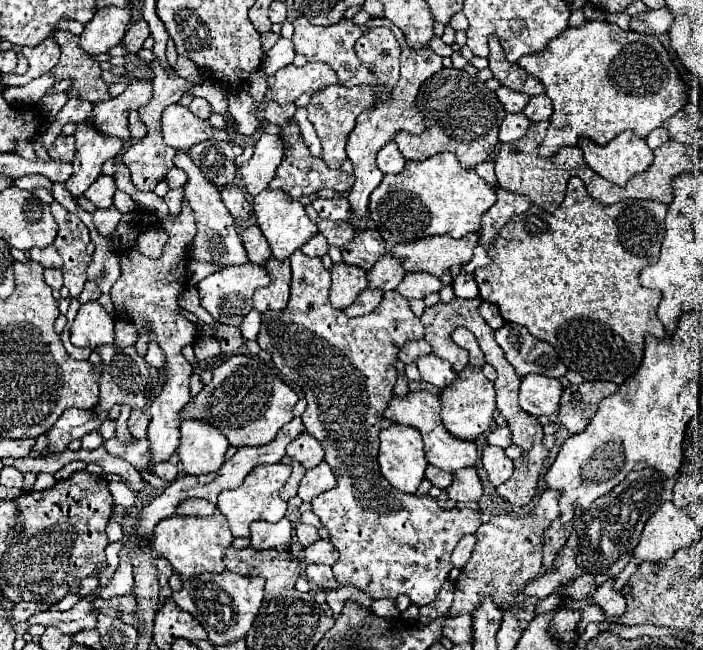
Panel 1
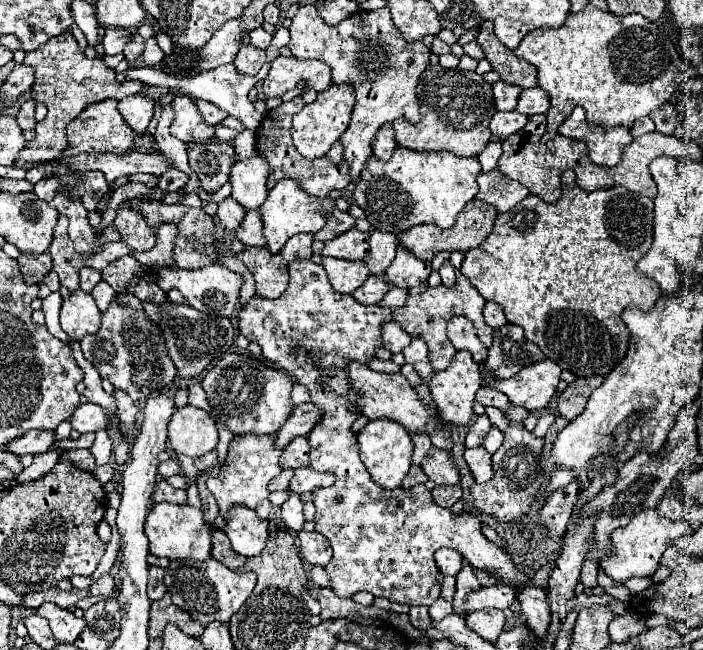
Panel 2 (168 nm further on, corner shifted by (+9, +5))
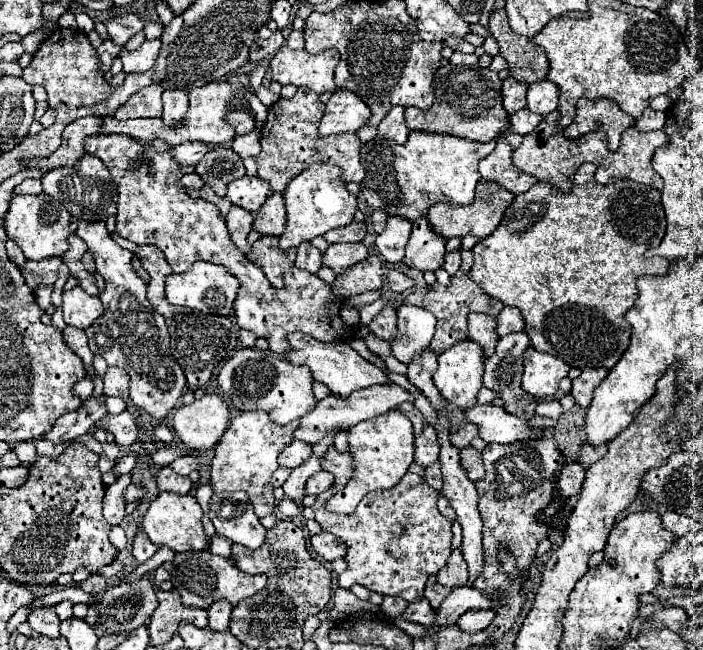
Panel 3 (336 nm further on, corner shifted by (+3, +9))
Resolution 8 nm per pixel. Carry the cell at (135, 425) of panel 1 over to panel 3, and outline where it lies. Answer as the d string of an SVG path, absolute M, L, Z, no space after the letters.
M108 367L104 375L104 395L114 395L122 399L130 399L130 379L124 369L118 367Z

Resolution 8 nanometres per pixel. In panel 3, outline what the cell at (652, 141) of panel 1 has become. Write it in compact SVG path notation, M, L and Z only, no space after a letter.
M646 109L642 113L642 117L636 121L636 129L638 131L654 131L654 129L662 129L666 121L666 115L662 111L654 111L654 109Z

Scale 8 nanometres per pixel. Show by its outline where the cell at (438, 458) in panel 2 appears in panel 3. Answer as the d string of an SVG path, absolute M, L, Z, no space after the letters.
M430 425L422 431L420 437L416 437L416 449L414 449L414 459L422 467L430 467L438 461L438 439L436 433Z

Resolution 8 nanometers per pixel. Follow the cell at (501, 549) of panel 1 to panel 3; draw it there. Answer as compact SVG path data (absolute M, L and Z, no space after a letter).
M586 445L586 447L582 447L580 449L580 455L578 455L578 463L582 465L582 467L590 467L594 461L598 461L600 457L602 457L602 453L606 453L606 445L600 445L598 449L594 449L592 445Z

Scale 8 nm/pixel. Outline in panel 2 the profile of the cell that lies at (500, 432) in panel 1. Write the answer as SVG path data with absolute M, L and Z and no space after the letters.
M488 415L476 417L476 421L470 425L470 429L468 429L468 433L466 433L466 449L468 449L468 447L478 447L478 445L482 445L482 441L484 441L486 433L490 431L490 427L492 427L492 423L490 423Z

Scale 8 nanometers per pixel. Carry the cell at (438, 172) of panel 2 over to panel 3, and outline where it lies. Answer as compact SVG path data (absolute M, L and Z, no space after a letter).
M412 131L404 145L376 137L362 147L362 165L366 169L366 179L360 183L362 195L370 207L384 209L390 217L404 217L408 221L418 221L436 203L470 205L480 181L478 163L494 147L496 141L476 143L454 135L424 131Z

